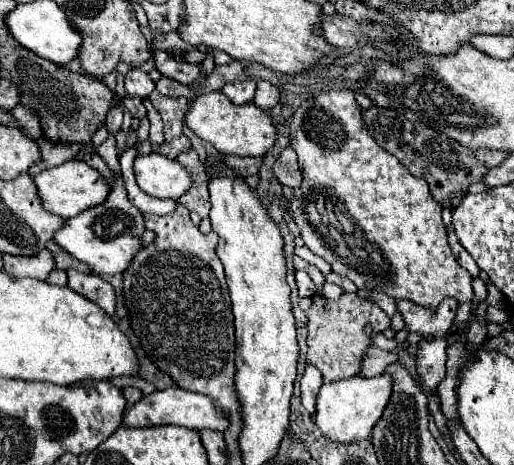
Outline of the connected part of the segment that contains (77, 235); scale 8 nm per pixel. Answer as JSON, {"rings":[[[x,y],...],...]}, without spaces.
{"rings":[[[110,134],[96,152],[115,173],[115,184],[109,194],[109,200],[105,200],[105,204],[99,204],[97,208],[89,208],[89,212],[81,216],[73,216],[65,220],[65,228],[61,228],[61,232],[57,232],[53,240],[61,244],[61,248],[65,248],[71,256],[89,264],[95,274],[113,276],[113,274],[125,272],[131,260],[135,258],[135,254],[143,248],[141,236],[145,232],[145,220],[143,220],[143,214],[127,198],[115,137]]]}

